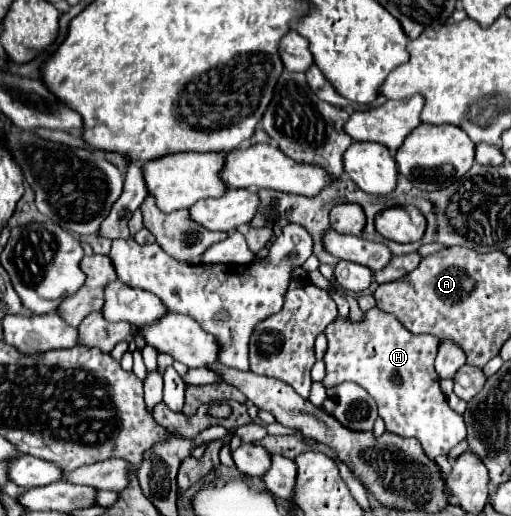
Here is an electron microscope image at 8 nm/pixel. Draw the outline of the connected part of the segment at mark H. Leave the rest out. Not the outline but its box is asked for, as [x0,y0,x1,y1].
[322,307,466,459]

